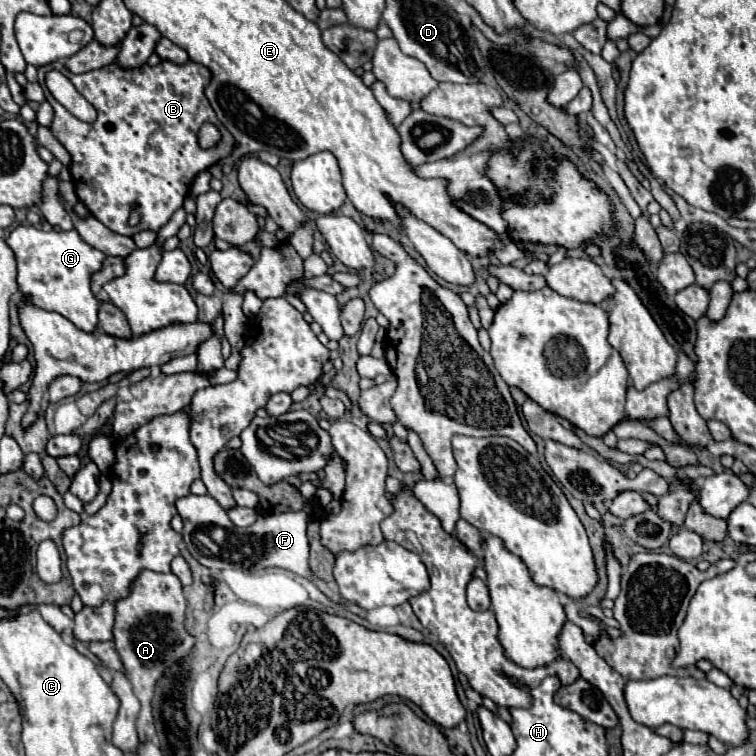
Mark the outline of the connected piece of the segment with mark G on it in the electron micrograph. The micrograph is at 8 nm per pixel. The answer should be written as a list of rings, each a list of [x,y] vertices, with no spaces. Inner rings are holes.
[[[17,225],[9,233],[7,243],[17,257],[19,291],[27,295],[37,307],[57,311],[81,331],[93,333],[97,329],[99,299],[91,291],[91,277],[101,271],[105,255],[99,249],[87,245],[75,229],[45,233],[33,225]]]

